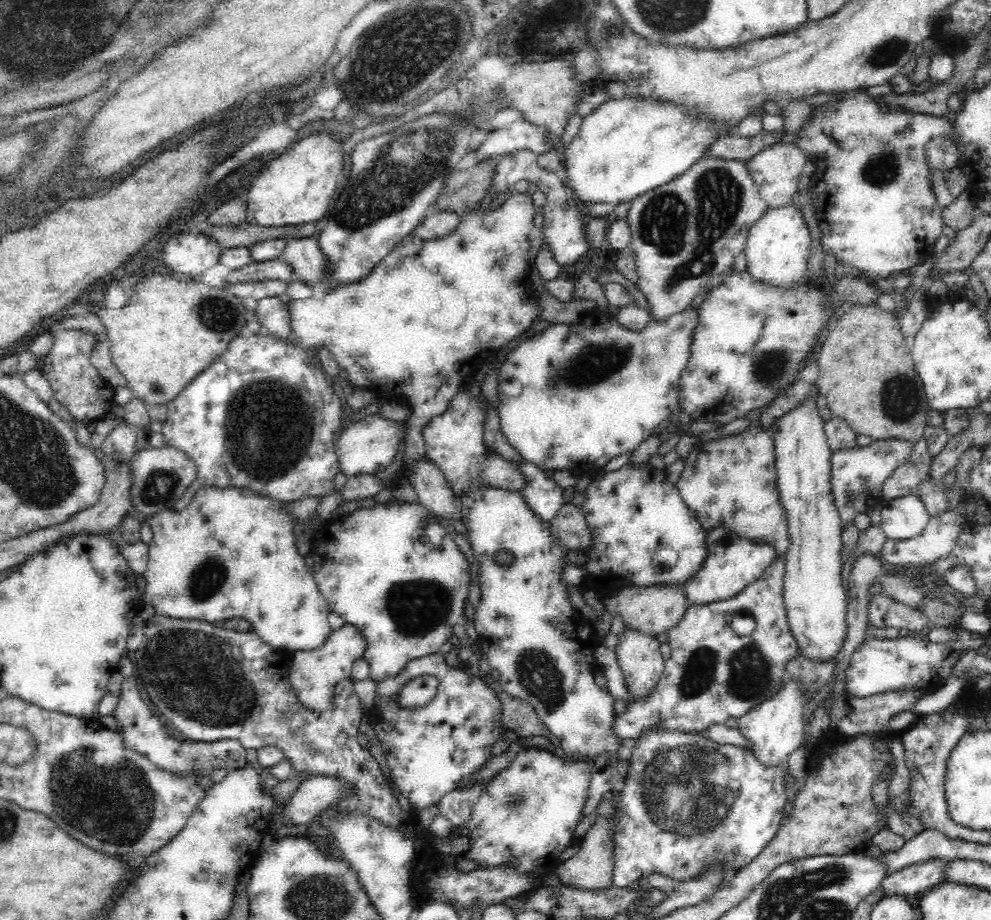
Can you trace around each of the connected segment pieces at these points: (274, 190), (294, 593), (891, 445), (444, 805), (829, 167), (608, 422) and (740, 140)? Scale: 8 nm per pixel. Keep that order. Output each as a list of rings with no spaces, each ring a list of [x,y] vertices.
[[[316,134],[308,136],[294,146],[290,146],[280,158],[272,160],[258,176],[258,182],[252,182],[248,190],[248,212],[256,220],[256,225],[268,228],[275,228],[286,225],[303,225],[306,223],[316,223],[325,218],[328,213],[330,200],[333,200],[336,186],[338,186],[338,174],[344,170],[344,160],[342,160],[342,146],[334,142],[326,134]]]
[[[200,487],[184,510],[180,512],[173,509],[162,510],[149,517],[147,524],[153,531],[153,537],[147,544],[148,561],[141,571],[145,575],[147,583],[142,599],[144,604],[150,604],[154,607],[155,614],[178,620],[204,620],[214,624],[234,617],[243,618],[251,624],[251,630],[260,637],[260,640],[274,649],[283,650],[284,652],[296,652],[322,648],[332,632],[327,621],[327,616],[331,613],[331,610],[318,590],[313,569],[305,567],[304,558],[300,556],[296,549],[296,537],[292,531],[295,525],[294,517],[282,507],[282,501],[258,495],[248,487]]]
[[[880,440],[872,441],[865,448],[840,449],[831,456],[831,491],[833,503],[841,516],[841,525],[850,526],[858,514],[864,514],[868,510],[885,503],[882,498],[882,486],[888,476],[911,455],[914,444],[910,441]]]
[[[477,784],[463,791],[455,789],[448,792],[438,801],[439,813],[453,825],[465,823],[470,820],[470,808],[473,808],[474,800],[481,796],[482,788],[486,788],[486,784]]]
[[[864,89],[859,91],[845,91],[845,95],[834,101],[833,103],[822,104],[812,108],[810,120],[806,122],[799,130],[795,140],[805,149],[809,161],[816,168],[814,177],[814,186],[810,188],[812,194],[812,204],[814,212],[818,218],[819,229],[821,233],[821,241],[823,252],[832,252],[836,257],[838,266],[844,270],[845,276],[854,276],[862,278],[869,284],[880,280],[880,278],[888,278],[892,272],[900,272],[900,270],[909,270],[916,264],[921,264],[934,246],[935,242],[943,234],[944,222],[942,221],[942,210],[937,204],[936,196],[931,188],[932,174],[929,170],[926,153],[924,148],[931,138],[934,136],[944,137],[954,143],[958,141],[955,135],[953,125],[944,117],[934,116],[926,113],[910,113],[910,111],[894,111],[890,107],[880,105],[878,101],[874,101],[874,97],[870,97]]]
[[[692,311],[685,313],[675,313],[664,321],[657,322],[654,319],[646,324],[646,328],[638,332],[632,332],[624,328],[616,319],[594,320],[594,324],[588,324],[588,318],[583,315],[580,324],[556,323],[556,326],[549,326],[542,334],[534,335],[530,340],[524,340],[511,350],[499,367],[499,384],[506,382],[512,384],[514,380],[520,382],[520,394],[518,396],[499,395],[498,417],[500,417],[500,429],[504,433],[506,441],[510,447],[518,451],[518,455],[528,463],[535,464],[538,468],[545,470],[568,470],[574,476],[582,474],[593,474],[601,470],[612,458],[621,454],[630,454],[636,450],[642,442],[653,434],[654,428],[662,425],[664,420],[678,407],[679,380],[682,372],[686,368],[688,358],[690,358],[691,333],[694,332],[695,321],[698,315]]]
[[[762,130],[755,137],[742,137],[738,132],[731,135],[724,135],[718,138],[717,142],[709,148],[704,159],[718,158],[720,160],[734,160],[748,162],[762,149],[776,143],[782,135],[786,134],[785,130],[780,130],[778,134],[768,134]]]

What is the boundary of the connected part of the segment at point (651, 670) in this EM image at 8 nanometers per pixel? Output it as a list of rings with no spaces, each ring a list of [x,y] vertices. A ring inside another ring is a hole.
[[[641,629],[626,630],[626,634],[620,638],[616,648],[617,662],[626,680],[626,689],[634,696],[634,701],[646,699],[650,692],[654,692],[656,684],[661,680],[665,662],[660,652],[661,644],[656,638],[650,638],[650,634],[641,632]]]

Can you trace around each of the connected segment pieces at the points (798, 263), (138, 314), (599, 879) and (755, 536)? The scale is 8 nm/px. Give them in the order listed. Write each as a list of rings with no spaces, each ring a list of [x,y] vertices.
[[[789,203],[783,208],[772,208],[752,228],[745,245],[746,270],[765,284],[796,286],[806,282],[806,264],[810,258],[810,230],[802,214]]]
[[[148,276],[132,294],[128,306],[120,309],[100,306],[98,317],[106,326],[111,362],[125,376],[134,396],[145,401],[148,406],[155,406],[167,404],[176,398],[214,359],[221,357],[229,342],[246,326],[248,312],[243,301],[229,288],[211,287],[196,279],[185,283],[168,276]]]
[[[612,792],[611,799],[602,799],[599,802],[592,826],[585,832],[583,838],[578,842],[580,847],[578,853],[576,853],[567,861],[562,862],[562,864],[557,867],[556,872],[562,885],[568,885],[570,887],[582,889],[584,891],[600,891],[603,888],[612,885],[612,871],[614,866],[614,839],[610,838],[610,818],[614,816],[614,801],[612,801],[612,799],[616,793],[617,792]]]
[[[757,424],[747,426],[736,435],[728,435],[720,440],[698,442],[683,459],[685,469],[676,483],[676,488],[692,515],[707,531],[713,528],[726,527],[741,537],[748,537],[758,544],[772,544],[776,556],[782,556],[790,546],[787,534],[786,511],[778,499],[775,486],[773,434],[767,427]]]

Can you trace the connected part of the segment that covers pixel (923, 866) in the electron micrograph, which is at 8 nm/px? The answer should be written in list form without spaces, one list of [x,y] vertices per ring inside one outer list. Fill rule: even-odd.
[[[932,858],[887,874],[881,882],[884,897],[916,898],[926,888],[934,888],[935,884],[940,884],[948,864],[948,860]]]

